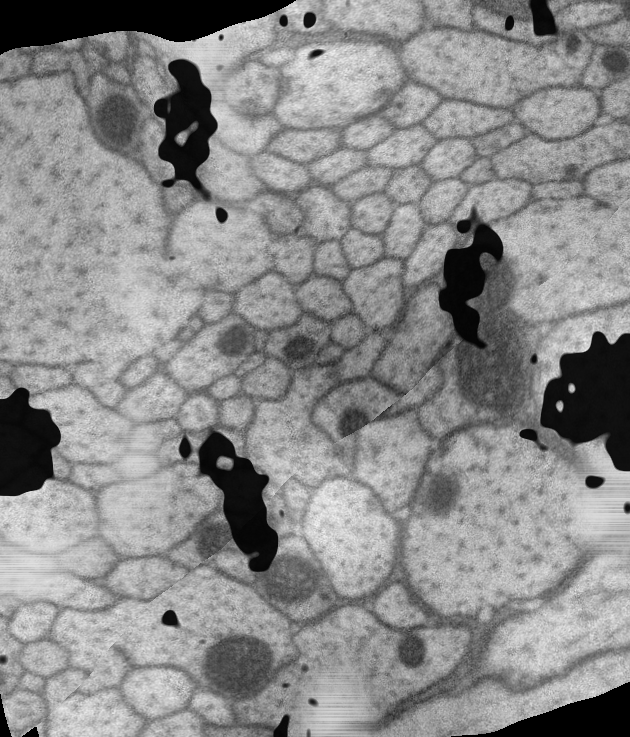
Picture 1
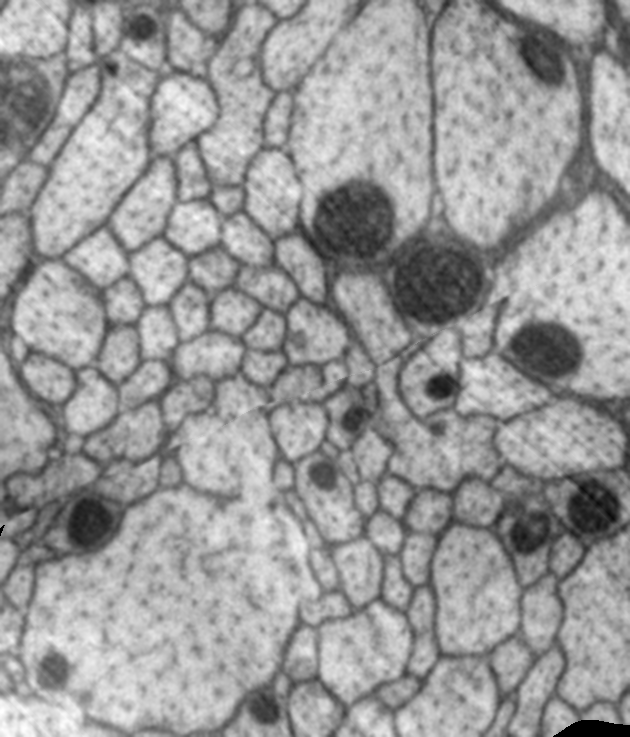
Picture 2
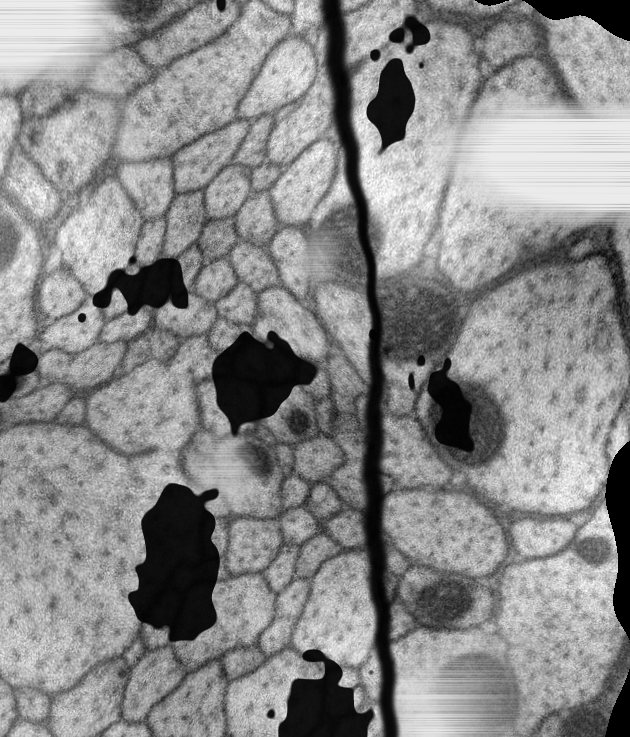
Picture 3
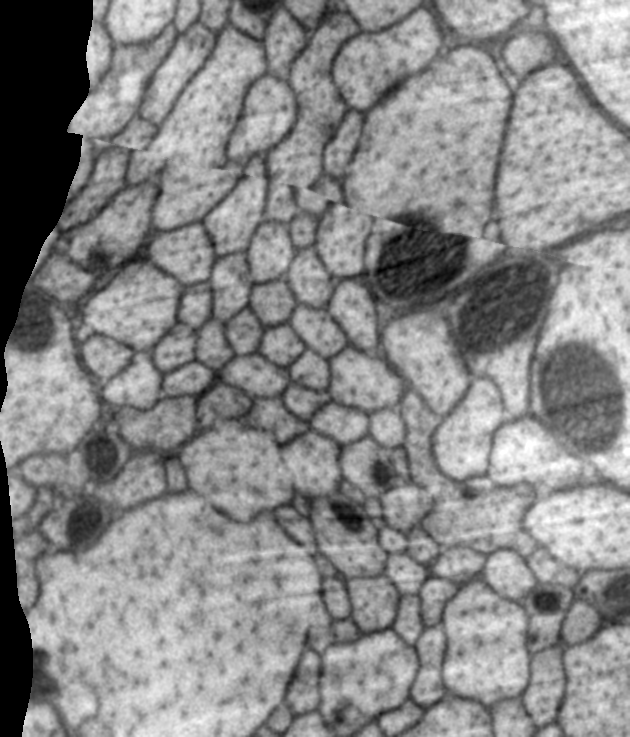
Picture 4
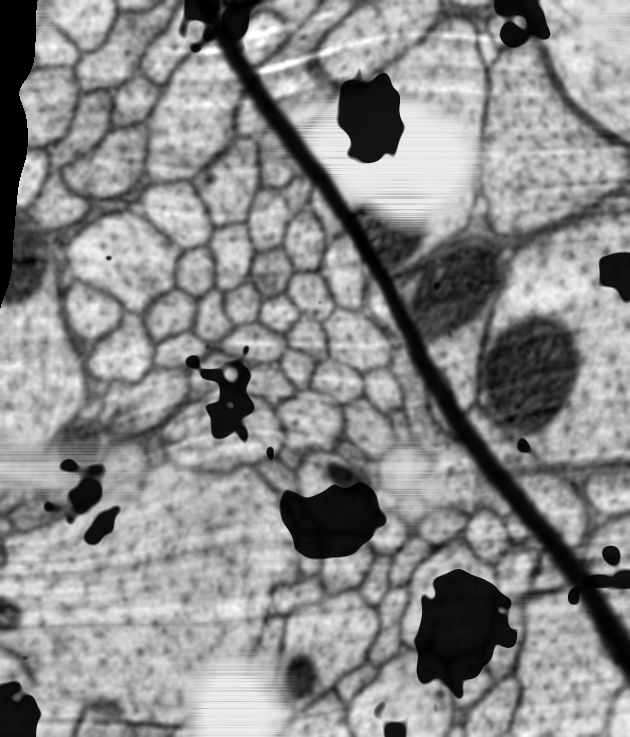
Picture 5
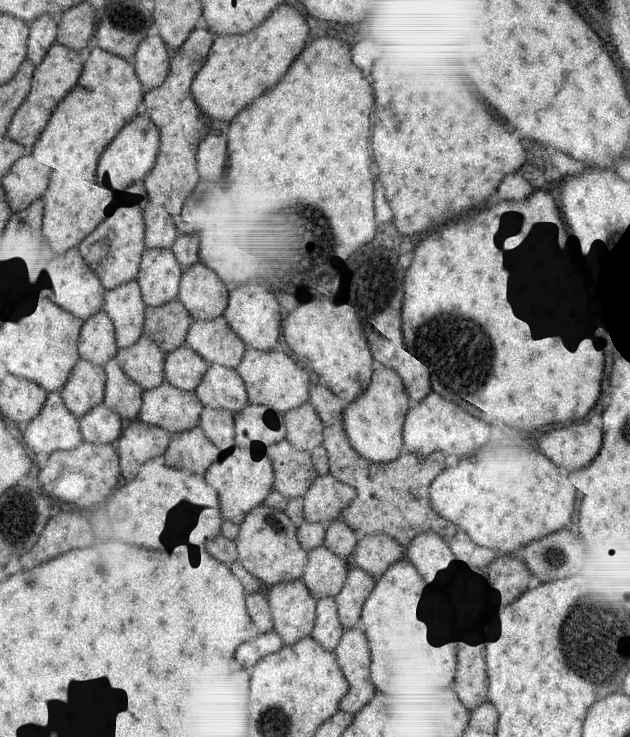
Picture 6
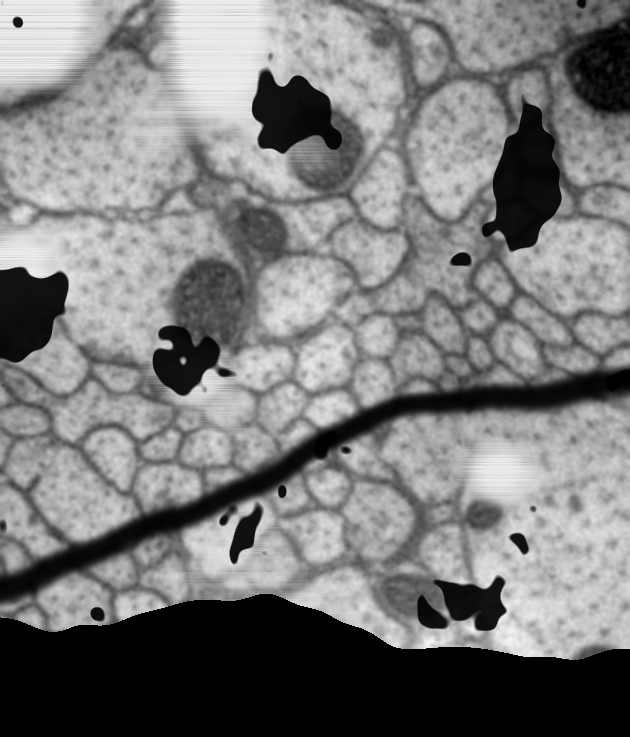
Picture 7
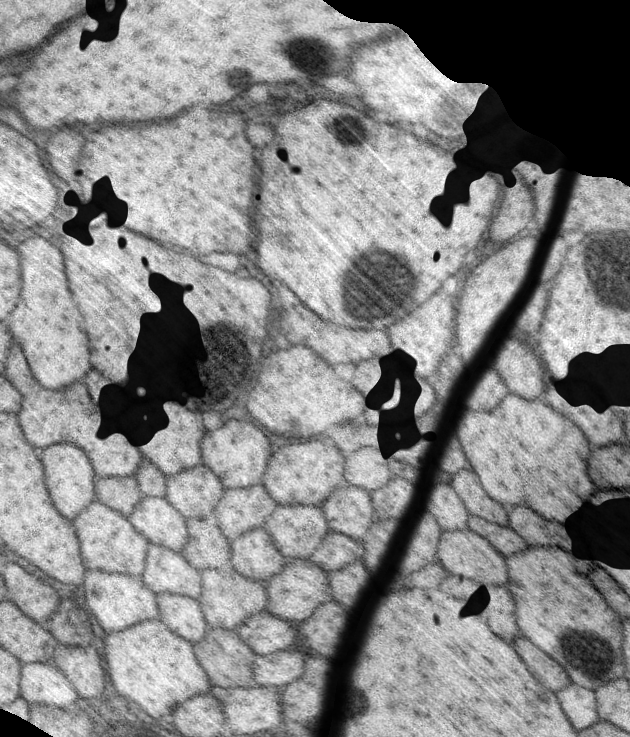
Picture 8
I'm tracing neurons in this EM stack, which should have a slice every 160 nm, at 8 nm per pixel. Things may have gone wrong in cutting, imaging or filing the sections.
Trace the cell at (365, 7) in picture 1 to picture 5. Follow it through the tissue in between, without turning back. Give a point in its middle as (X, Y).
(117, 159)

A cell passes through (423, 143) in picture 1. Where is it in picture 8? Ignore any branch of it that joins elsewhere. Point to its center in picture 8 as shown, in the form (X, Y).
(166, 570)

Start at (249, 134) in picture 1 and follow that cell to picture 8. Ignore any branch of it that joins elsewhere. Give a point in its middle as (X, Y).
(250, 709)

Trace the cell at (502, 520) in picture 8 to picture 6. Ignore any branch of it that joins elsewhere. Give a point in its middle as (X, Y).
(357, 586)

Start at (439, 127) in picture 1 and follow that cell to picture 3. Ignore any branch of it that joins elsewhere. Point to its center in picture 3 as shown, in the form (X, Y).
(199, 162)

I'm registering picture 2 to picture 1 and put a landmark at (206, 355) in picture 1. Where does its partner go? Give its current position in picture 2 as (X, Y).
(323, 499)

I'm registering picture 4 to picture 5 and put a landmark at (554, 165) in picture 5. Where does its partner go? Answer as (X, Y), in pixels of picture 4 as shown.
(582, 180)

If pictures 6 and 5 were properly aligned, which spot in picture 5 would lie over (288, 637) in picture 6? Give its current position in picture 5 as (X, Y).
(329, 591)

